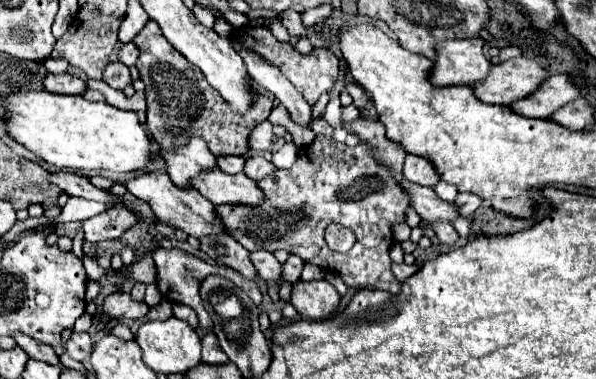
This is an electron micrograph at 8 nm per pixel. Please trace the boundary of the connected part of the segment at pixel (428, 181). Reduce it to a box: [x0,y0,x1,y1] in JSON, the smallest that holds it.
[403,155,439,187]

